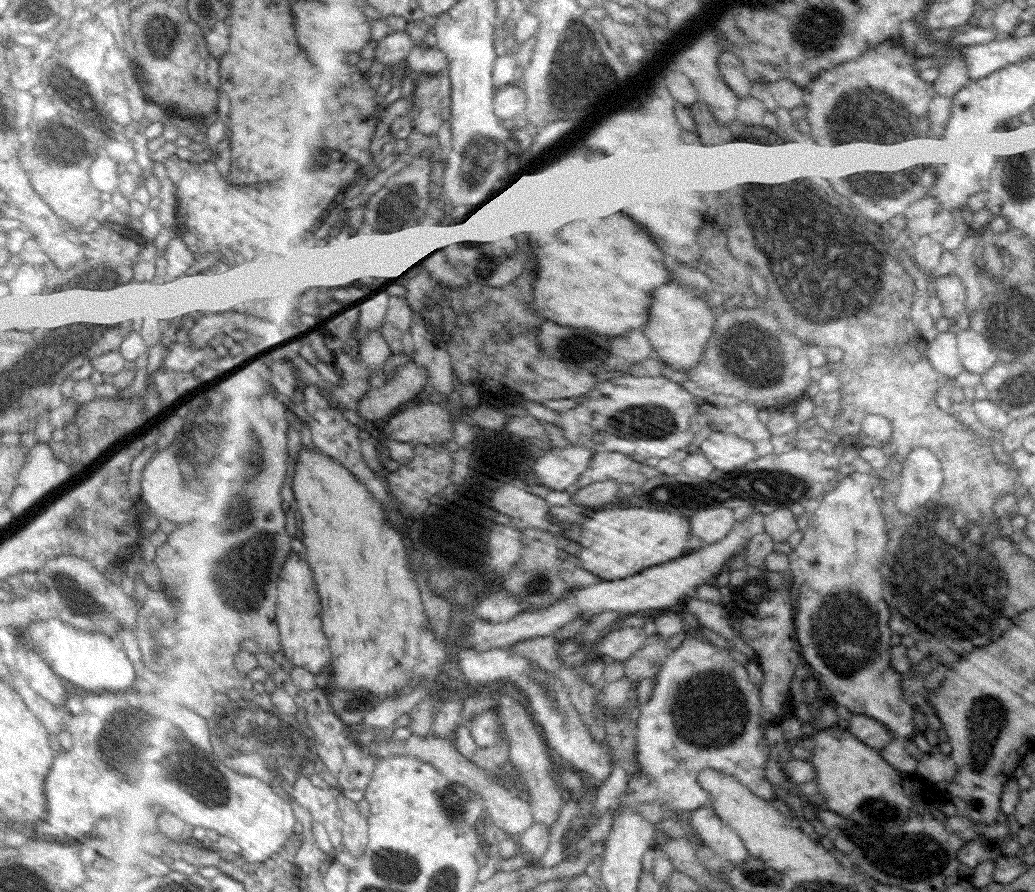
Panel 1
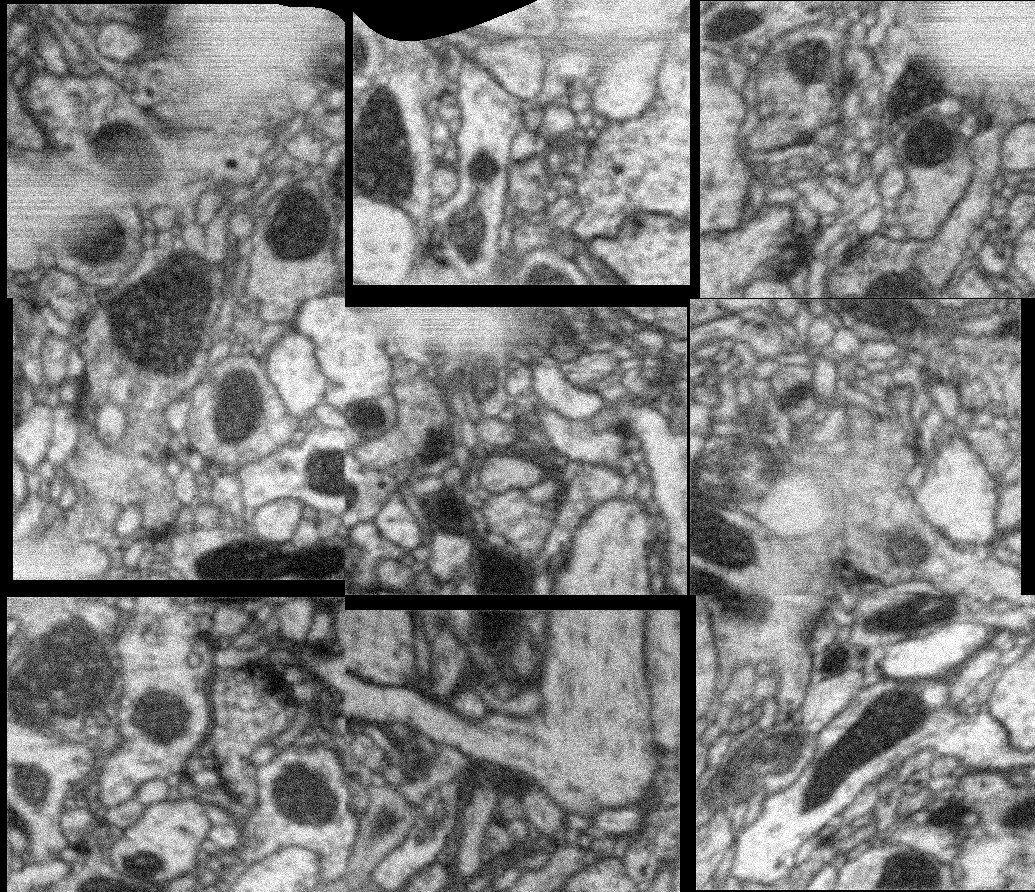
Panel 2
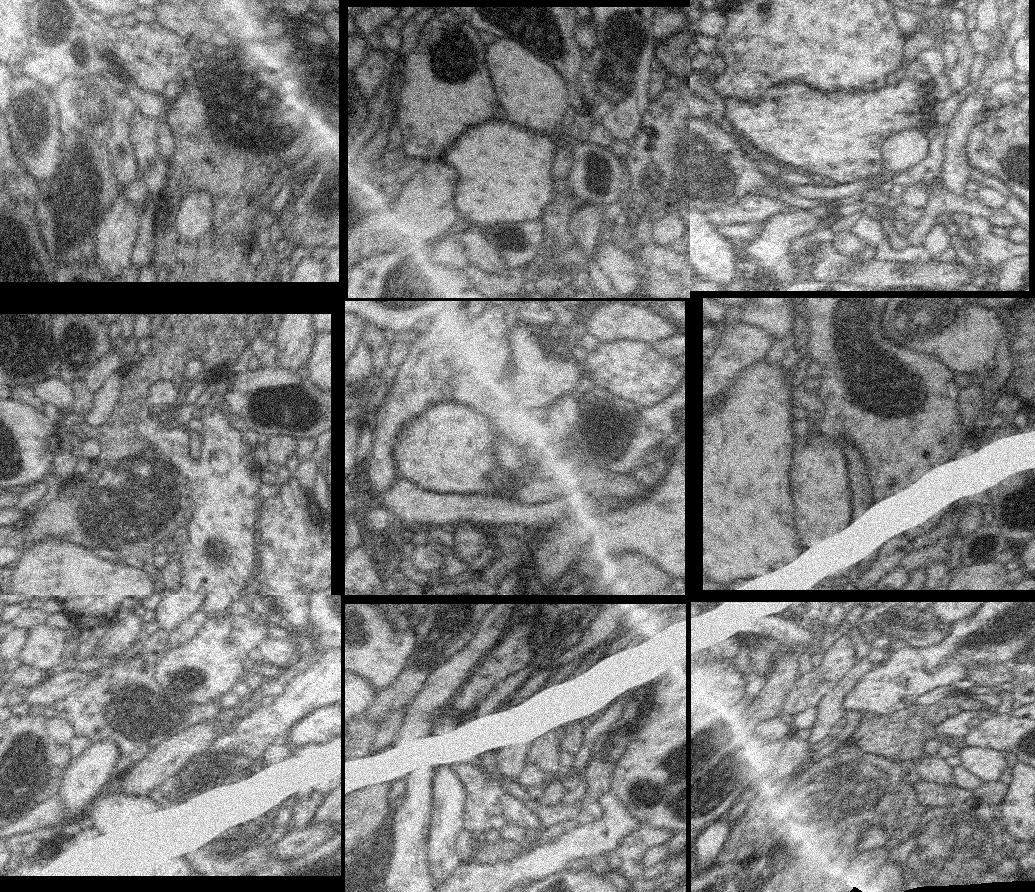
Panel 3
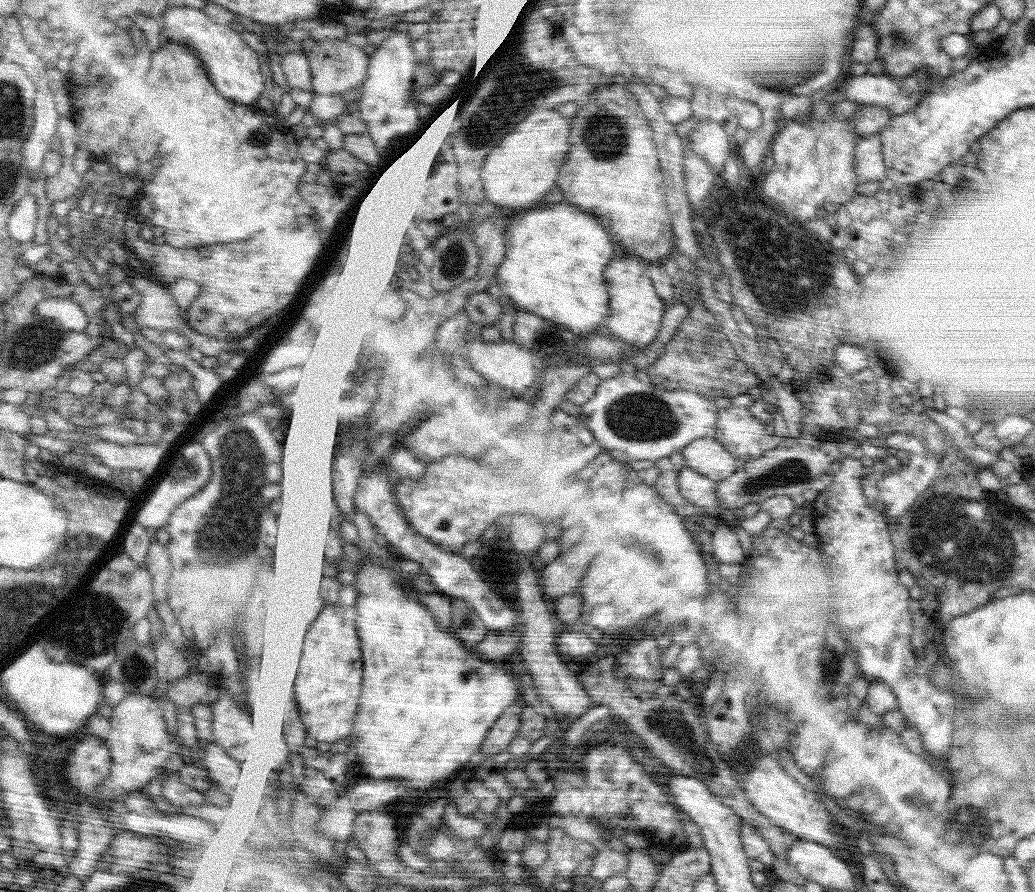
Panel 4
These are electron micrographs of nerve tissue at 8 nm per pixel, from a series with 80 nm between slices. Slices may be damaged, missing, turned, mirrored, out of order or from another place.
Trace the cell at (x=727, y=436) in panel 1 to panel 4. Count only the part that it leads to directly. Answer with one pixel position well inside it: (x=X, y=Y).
(x=707, y=456)

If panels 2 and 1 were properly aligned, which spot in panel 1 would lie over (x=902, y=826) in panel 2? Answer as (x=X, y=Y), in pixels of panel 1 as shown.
(x=139, y=866)

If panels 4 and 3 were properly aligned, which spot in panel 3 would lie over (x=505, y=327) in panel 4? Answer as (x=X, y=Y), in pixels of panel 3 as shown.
(x=555, y=241)

